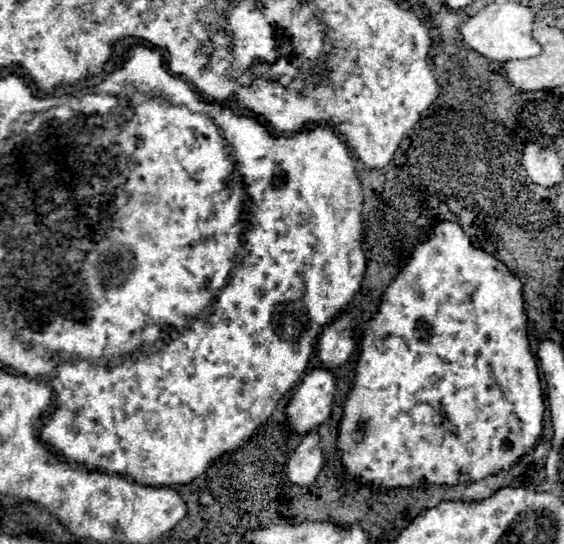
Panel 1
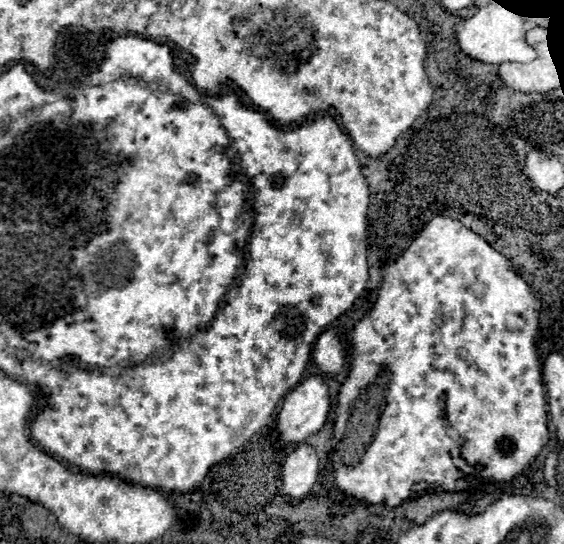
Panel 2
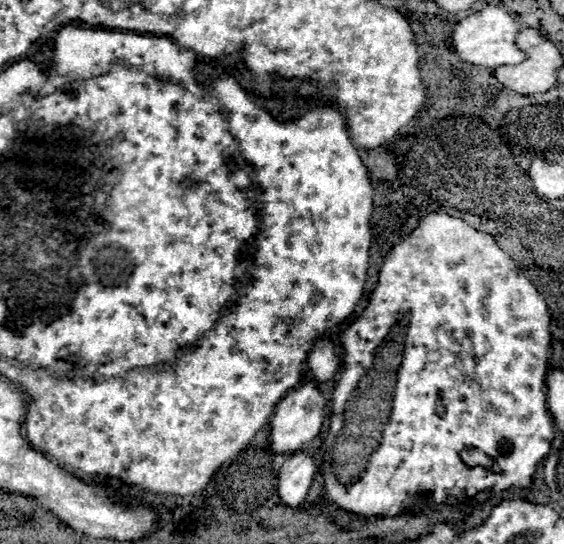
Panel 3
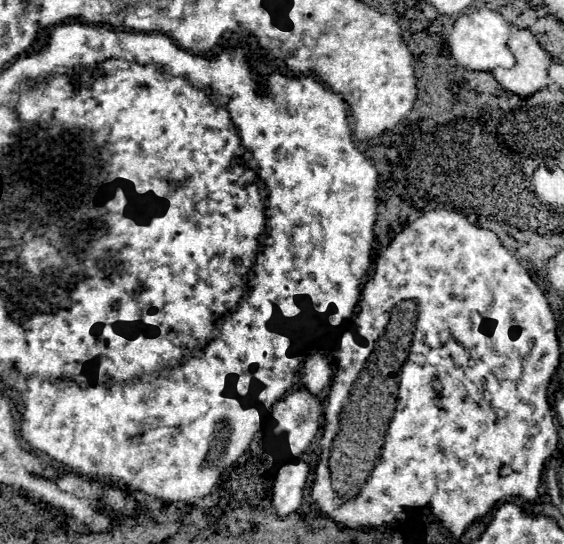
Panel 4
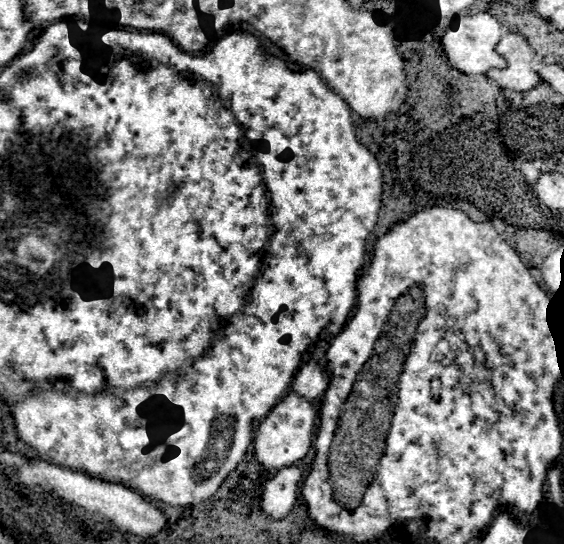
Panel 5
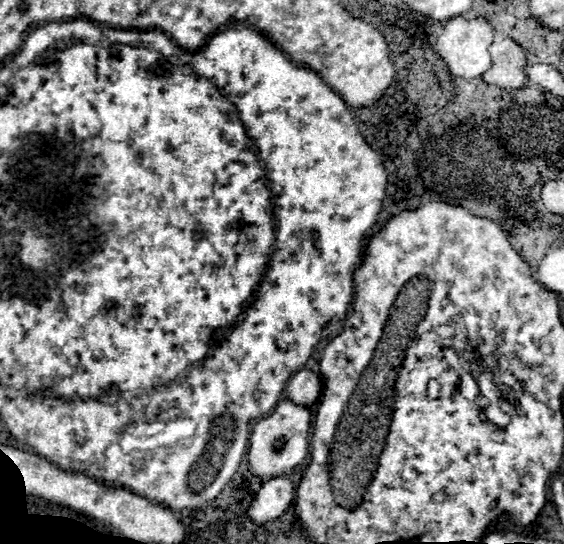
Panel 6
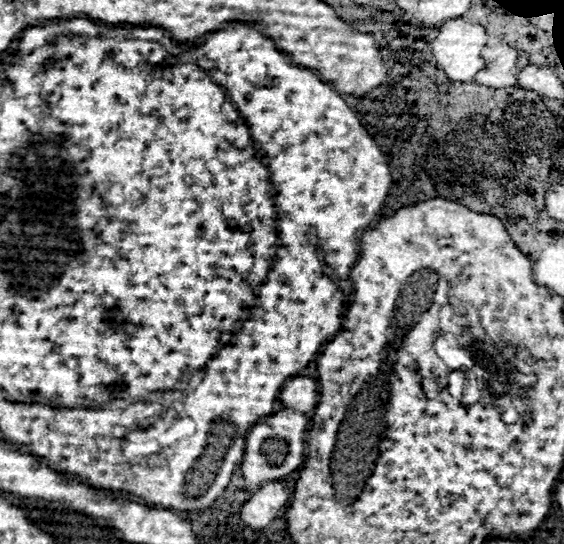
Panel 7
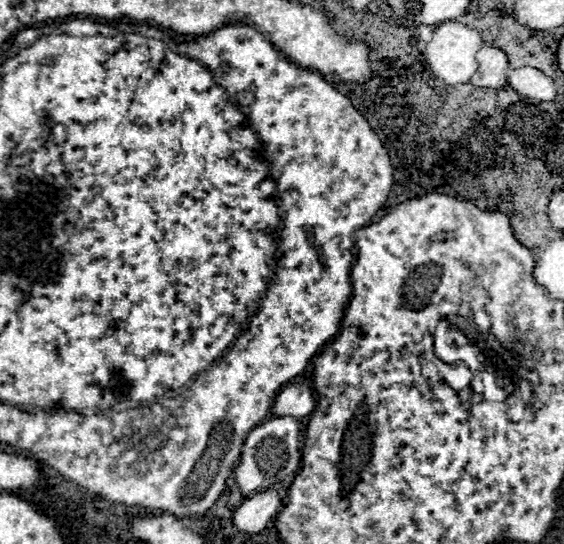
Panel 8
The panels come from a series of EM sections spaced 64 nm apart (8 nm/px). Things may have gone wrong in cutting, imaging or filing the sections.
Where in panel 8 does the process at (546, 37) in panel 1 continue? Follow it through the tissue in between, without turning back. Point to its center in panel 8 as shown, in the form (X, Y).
(492, 73)

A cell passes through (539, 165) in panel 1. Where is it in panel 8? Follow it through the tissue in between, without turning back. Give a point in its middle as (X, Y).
(563, 212)

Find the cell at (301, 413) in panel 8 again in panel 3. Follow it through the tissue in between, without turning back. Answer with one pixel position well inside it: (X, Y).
(324, 363)

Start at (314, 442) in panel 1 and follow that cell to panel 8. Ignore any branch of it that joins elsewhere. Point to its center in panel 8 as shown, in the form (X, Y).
(253, 516)

